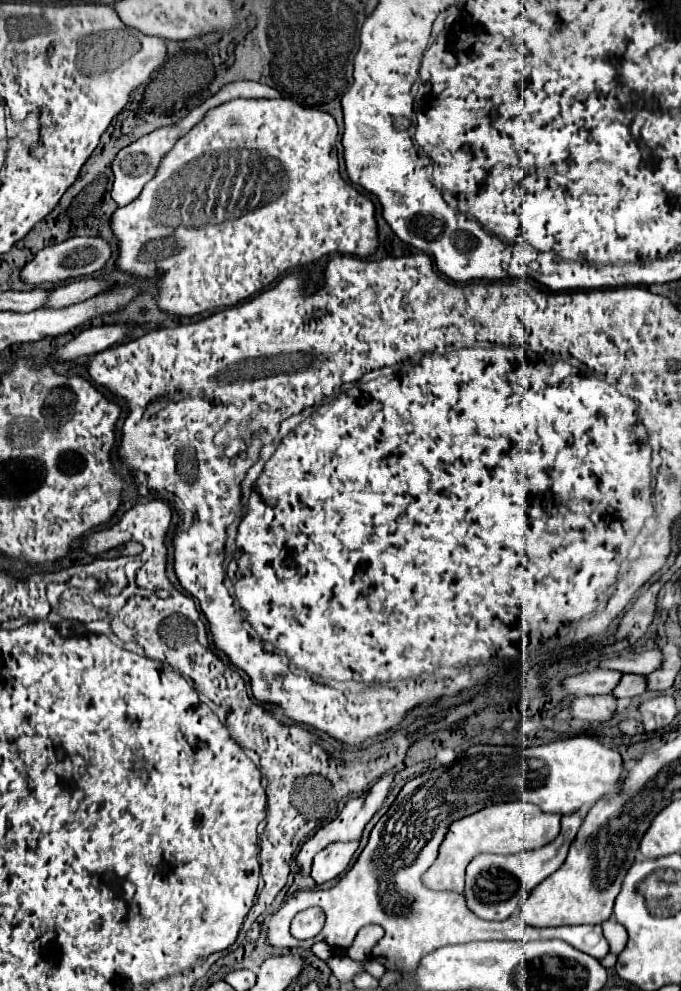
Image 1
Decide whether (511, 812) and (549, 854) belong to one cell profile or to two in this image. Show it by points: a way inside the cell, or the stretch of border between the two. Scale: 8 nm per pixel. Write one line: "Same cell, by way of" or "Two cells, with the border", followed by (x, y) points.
Two cells, with the border (465, 880), (465, 870), (476, 855), (480, 853), (509, 855), (541, 849), (544, 845), (549, 845), (554, 839), (557, 839), (561, 831)

